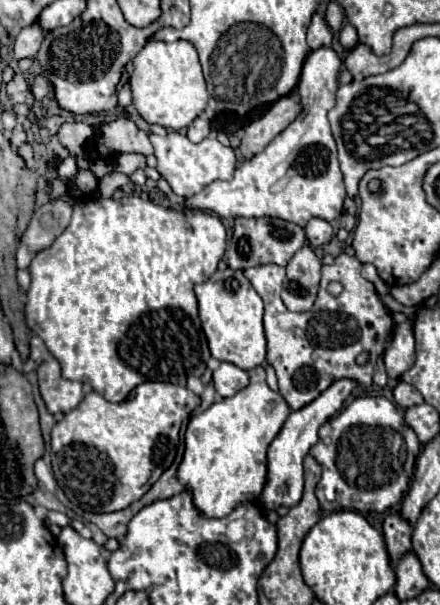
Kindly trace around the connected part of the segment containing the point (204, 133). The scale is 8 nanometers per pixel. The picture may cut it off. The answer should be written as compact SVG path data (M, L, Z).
M199 116L199 118L189 126L187 136L189 136L189 140L191 140L191 142L201 142L203 138L207 138L207 136L209 136L209 122L207 122L207 120L203 120L203 118Z

